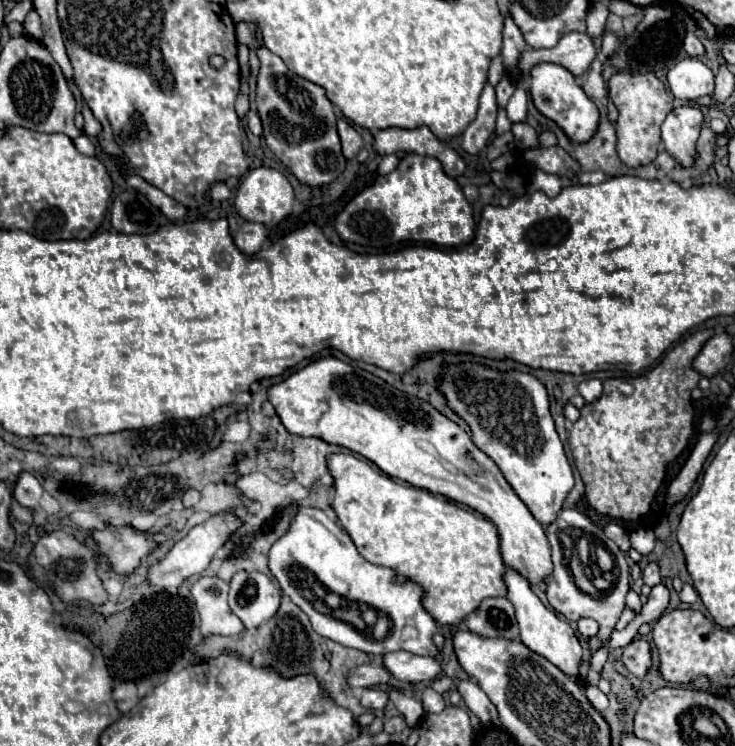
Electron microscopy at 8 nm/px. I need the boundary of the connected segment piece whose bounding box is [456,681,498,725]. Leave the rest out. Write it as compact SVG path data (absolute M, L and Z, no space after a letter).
M458 681L456 685L460 697L464 699L466 707L484 723L496 723L498 721L498 711L488 699L488 695L474 683L474 681Z

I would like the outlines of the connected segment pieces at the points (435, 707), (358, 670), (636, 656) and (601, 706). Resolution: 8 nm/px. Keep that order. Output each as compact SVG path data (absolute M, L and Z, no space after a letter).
M426 687L424 693L422 693L422 707L424 707L426 713L440 713L446 707L446 703L444 703L440 693L436 693L434 689Z
M360 665L360 667L354 667L352 671L348 671L348 675L346 675L350 689L384 685L384 683L388 683L388 679L390 679L390 673L382 665Z
M632 641L628 647L624 647L624 655L622 655L622 663L626 665L626 669L636 675L636 677L644 677L650 669L650 645L646 641Z
M588 685L584 695L586 695L586 699L592 703L592 707L596 707L596 711L604 711L604 709L608 707L608 697L606 697L598 687Z

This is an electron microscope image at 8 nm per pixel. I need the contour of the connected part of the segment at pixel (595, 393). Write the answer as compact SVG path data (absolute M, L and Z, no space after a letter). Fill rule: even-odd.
M588 379L588 381L580 383L578 391L586 399L586 403L594 403L602 395L602 383L600 383L600 379Z

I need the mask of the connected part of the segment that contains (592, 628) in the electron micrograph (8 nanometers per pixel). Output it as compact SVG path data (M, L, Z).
M580 619L578 621L578 631L582 637L594 637L598 633L598 623L594 619Z

